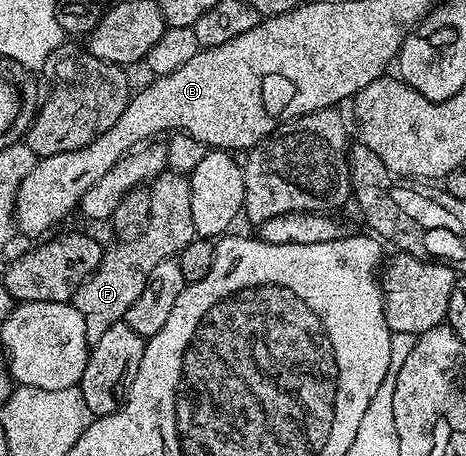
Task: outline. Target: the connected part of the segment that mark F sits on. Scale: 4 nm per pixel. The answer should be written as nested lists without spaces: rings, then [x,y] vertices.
[[[171,170],[161,172],[155,180],[151,181],[149,194],[149,220],[141,235],[133,240],[113,243],[113,248],[109,247],[105,251],[94,274],[90,274],[90,278],[86,278],[86,282],[82,282],[82,286],[78,286],[78,290],[70,301],[78,310],[78,314],[82,314],[82,322],[86,322],[86,338],[89,345],[96,344],[98,338],[102,338],[102,334],[106,334],[106,330],[110,330],[110,326],[123,321],[126,310],[130,310],[130,306],[134,306],[134,302],[138,299],[138,294],[142,294],[143,288],[146,287],[146,278],[150,278],[150,270],[154,270],[154,266],[158,266],[158,262],[166,262],[179,257],[181,255],[179,252],[192,239],[197,239],[194,217],[191,214],[191,182],[185,173]]]

